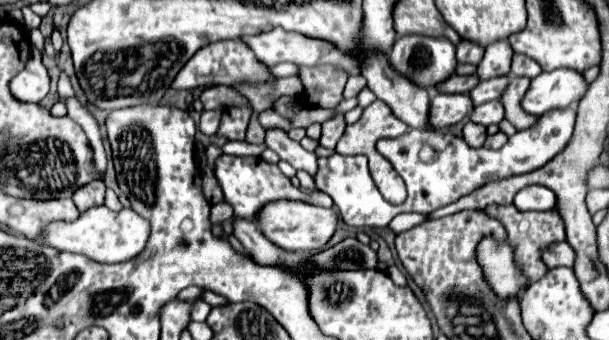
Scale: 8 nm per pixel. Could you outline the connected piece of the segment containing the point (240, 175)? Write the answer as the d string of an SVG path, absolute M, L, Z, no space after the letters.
M222 154L216 160L216 170L214 170L222 192L224 192L224 200L234 208L234 214L238 218L246 218L246 220L254 220L256 214L260 212L260 208L264 208L270 202L276 200L302 200L314 206L324 206L330 208L333 206L333 200L330 196L326 196L320 190L312 190L312 192L304 192L292 186L292 182L278 170L276 164L268 164L262 158L236 158L236 156L228 156Z

